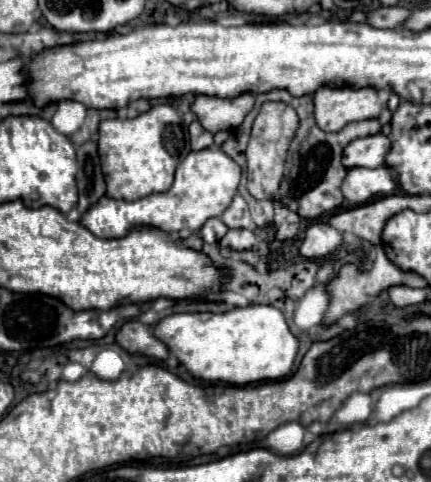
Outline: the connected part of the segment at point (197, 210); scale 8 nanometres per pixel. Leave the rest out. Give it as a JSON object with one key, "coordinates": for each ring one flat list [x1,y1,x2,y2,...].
{"coordinates":[[207,147,201,151,191,151,177,167,175,183,165,193,147,195,137,201,125,199,109,199,101,197,99,205,93,205,83,213,81,225,87,227,97,237,123,237,135,225,151,225,163,231,197,231,201,225,211,219,219,217,231,203,237,193,237,185,241,179,241,167,231,161,219,147]]}

